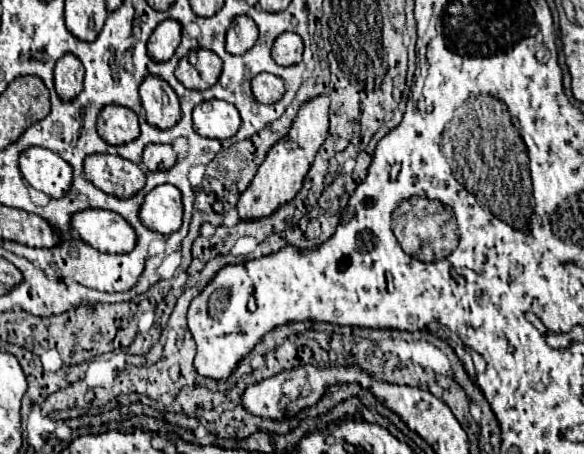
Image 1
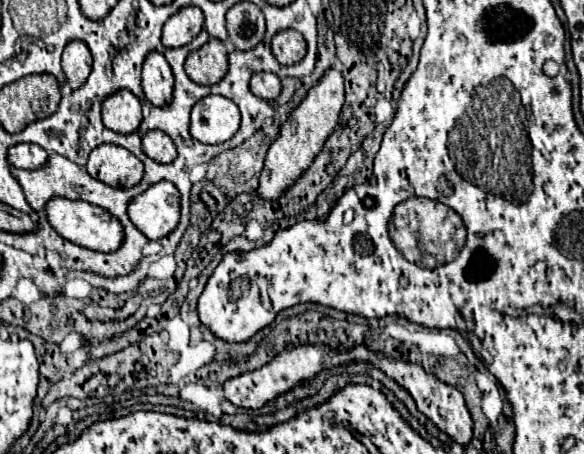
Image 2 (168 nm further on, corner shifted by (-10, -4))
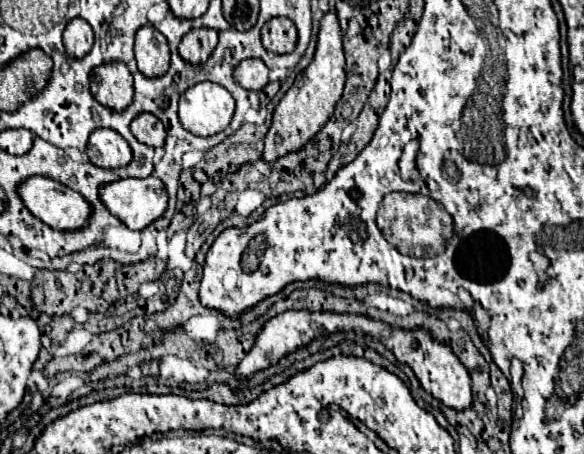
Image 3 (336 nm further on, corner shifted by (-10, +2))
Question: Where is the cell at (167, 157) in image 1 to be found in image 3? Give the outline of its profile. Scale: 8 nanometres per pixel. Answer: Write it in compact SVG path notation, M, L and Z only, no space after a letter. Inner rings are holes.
M154 114L136 116L130 124L130 130L136 136L136 140L146 146L158 148L158 146L164 146L166 142L166 128Z

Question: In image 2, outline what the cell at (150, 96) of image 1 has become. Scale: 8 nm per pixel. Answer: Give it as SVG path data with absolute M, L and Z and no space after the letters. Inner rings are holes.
M148 52L142 64L142 90L154 106L164 106L172 98L174 74L162 52Z

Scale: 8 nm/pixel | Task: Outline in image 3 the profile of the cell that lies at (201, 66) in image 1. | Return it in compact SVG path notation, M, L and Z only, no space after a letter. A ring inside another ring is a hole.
M200 28L200 30L190 30L180 46L178 46L178 52L182 56L182 60L190 62L190 64L204 64L210 54L214 52L218 44L218 32L212 30L212 28Z

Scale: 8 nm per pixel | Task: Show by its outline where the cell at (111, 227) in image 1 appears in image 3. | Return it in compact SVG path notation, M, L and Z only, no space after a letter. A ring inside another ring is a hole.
M32 176L32 178L28 178L24 184L20 184L18 194L20 194L20 198L24 200L26 208L28 208L38 220L42 220L44 224L48 224L48 226L54 228L54 230L74 232L74 230L86 228L88 222L90 222L92 206L88 204L88 200L86 200L80 192L70 190L68 186L64 186L64 184L60 184L60 182L52 180L52 178Z

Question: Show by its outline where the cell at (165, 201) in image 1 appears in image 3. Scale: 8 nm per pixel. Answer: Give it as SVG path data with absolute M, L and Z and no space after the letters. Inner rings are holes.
M152 174L148 178L126 178L126 180L106 184L100 188L100 200L130 230L138 230L138 232L144 230L146 226L150 226L154 220L162 218L166 212L166 206L168 206L168 194L166 194L164 182Z

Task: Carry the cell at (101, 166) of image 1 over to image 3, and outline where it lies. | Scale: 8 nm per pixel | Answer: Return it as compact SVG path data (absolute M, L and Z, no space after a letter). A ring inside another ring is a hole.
M106 128L94 130L90 134L86 154L94 166L106 170L124 168L132 162L132 150L128 142L120 134L116 134L116 130Z

